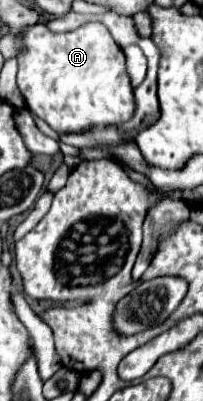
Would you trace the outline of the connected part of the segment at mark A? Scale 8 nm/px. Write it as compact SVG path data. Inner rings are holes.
M87 23L71 33L51 33L45 25L33 25L23 33L25 49L19 53L17 85L27 101L27 107L55 131L81 131L95 123L123 123L133 115L133 87L125 71L125 55L113 41L111 33L101 23Z

